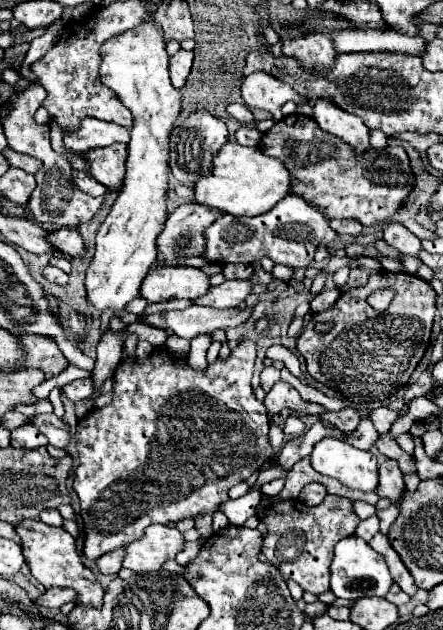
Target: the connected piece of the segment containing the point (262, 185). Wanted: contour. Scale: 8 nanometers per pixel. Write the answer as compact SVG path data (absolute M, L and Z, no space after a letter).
M235 141L223 145L219 155L213 159L213 173L195 185L195 199L207 207L231 213L235 217L255 217L273 209L275 203L291 195L291 173L273 157L261 153L259 147L243 147Z

